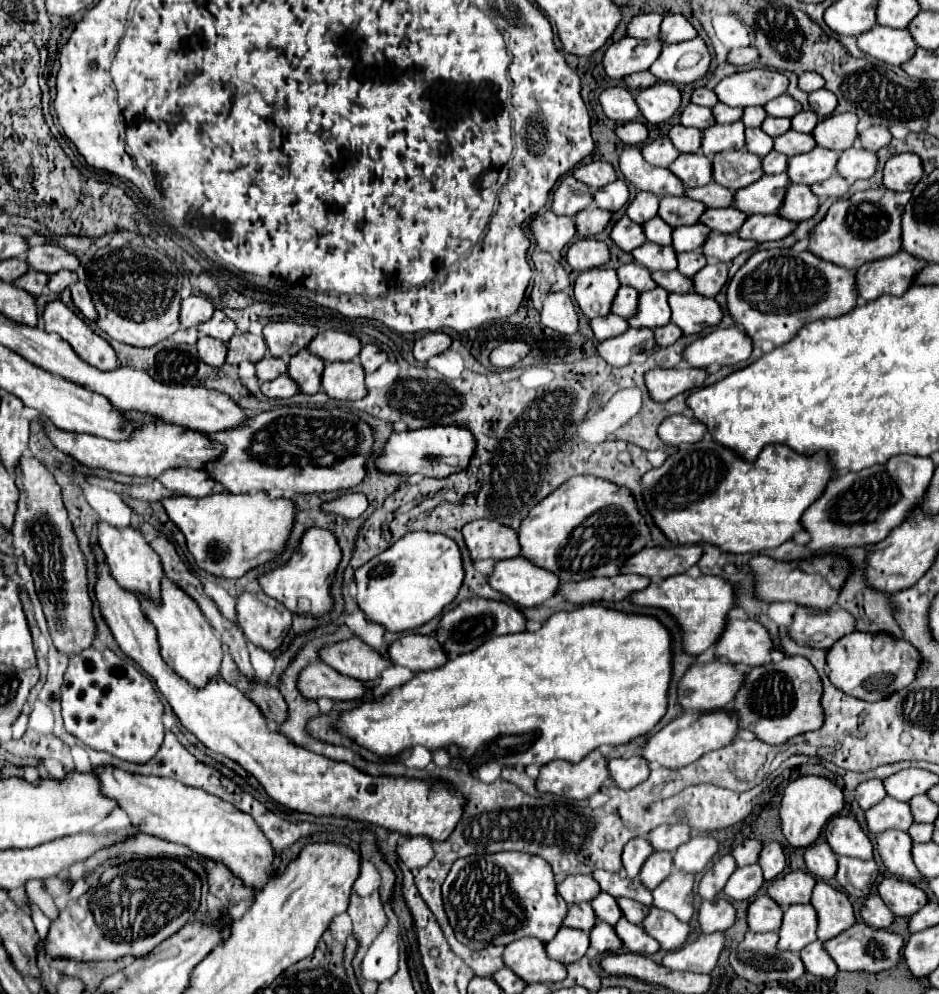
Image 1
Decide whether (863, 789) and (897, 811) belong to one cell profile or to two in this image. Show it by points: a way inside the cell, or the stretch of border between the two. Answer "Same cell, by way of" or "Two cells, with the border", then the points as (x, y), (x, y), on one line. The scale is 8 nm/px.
Two cells, with the border (865, 811), (868, 811), (873, 805), (878, 804), (878, 802), (880, 802), (880, 800), (883, 800), (887, 795)

